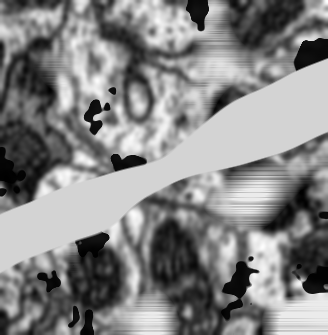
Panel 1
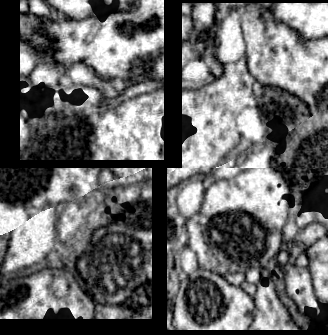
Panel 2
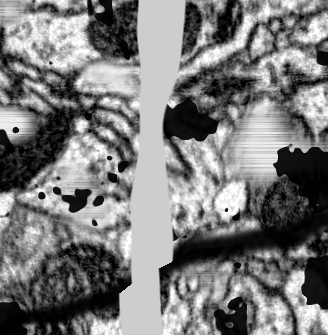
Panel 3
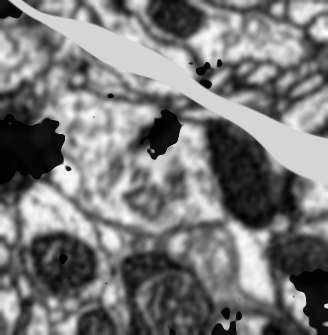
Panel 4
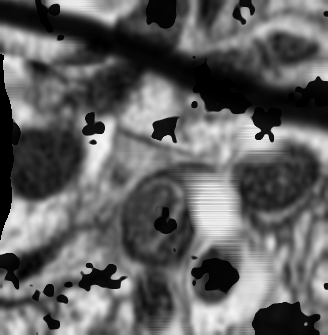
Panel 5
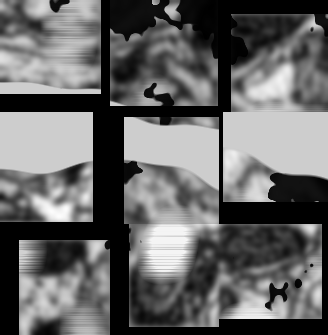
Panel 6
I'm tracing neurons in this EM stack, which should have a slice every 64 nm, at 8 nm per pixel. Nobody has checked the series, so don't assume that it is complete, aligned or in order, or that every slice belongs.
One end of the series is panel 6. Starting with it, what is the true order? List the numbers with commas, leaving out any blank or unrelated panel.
6, 5, 3, 4, 2, 1

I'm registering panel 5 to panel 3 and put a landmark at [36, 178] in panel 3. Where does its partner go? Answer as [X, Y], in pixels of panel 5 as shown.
[131, 105]

